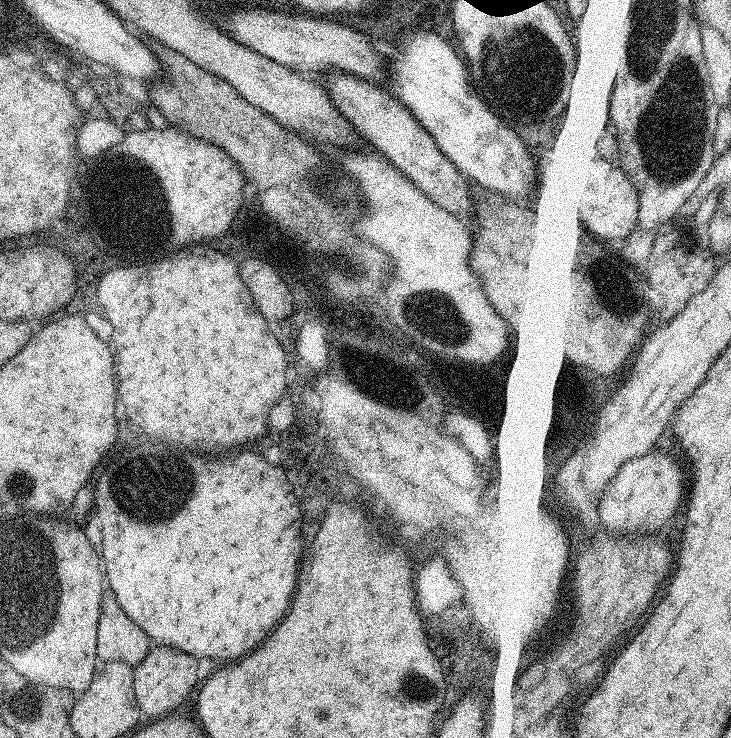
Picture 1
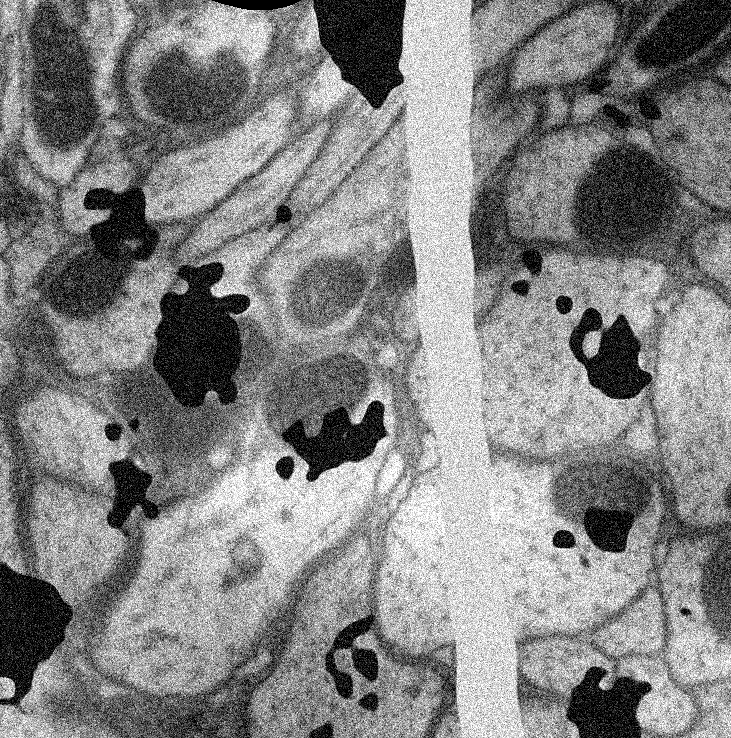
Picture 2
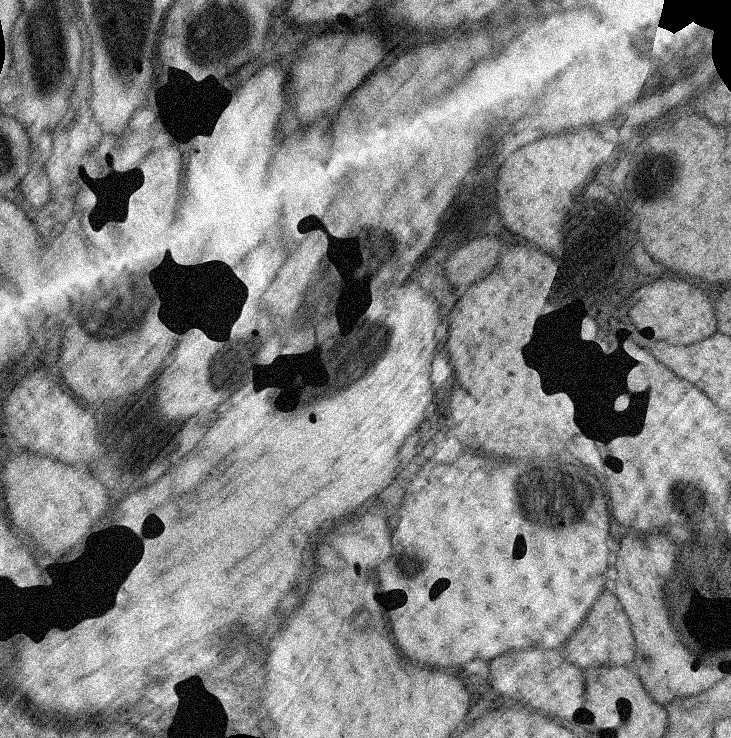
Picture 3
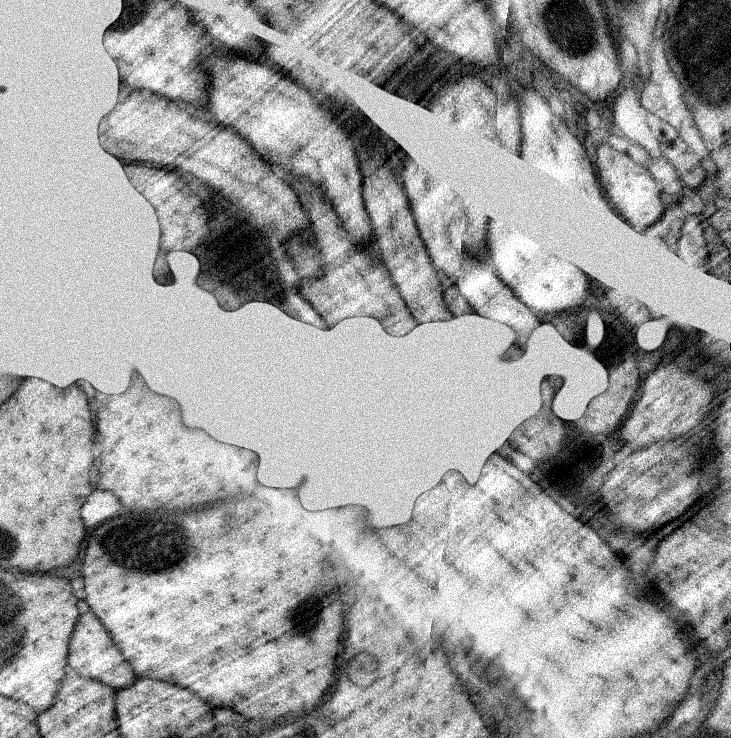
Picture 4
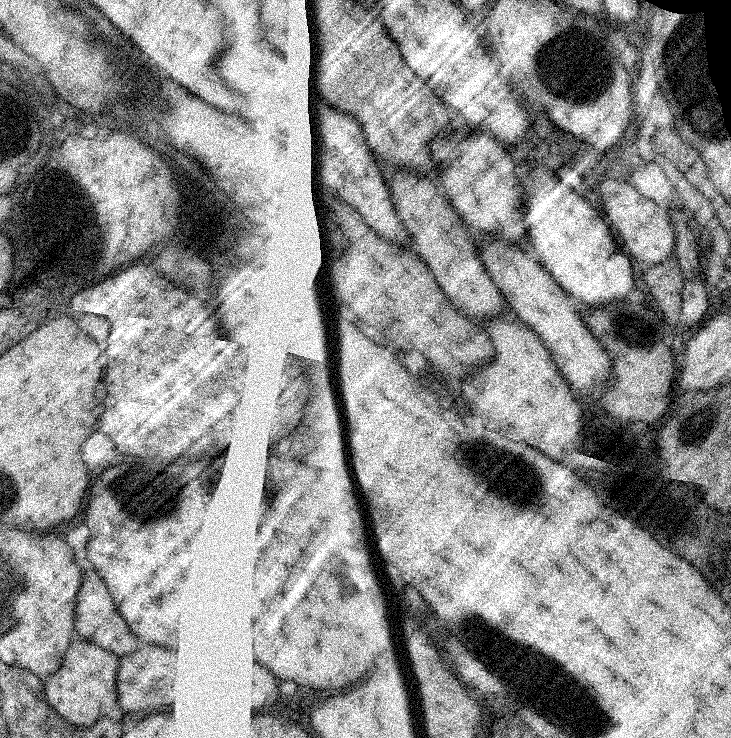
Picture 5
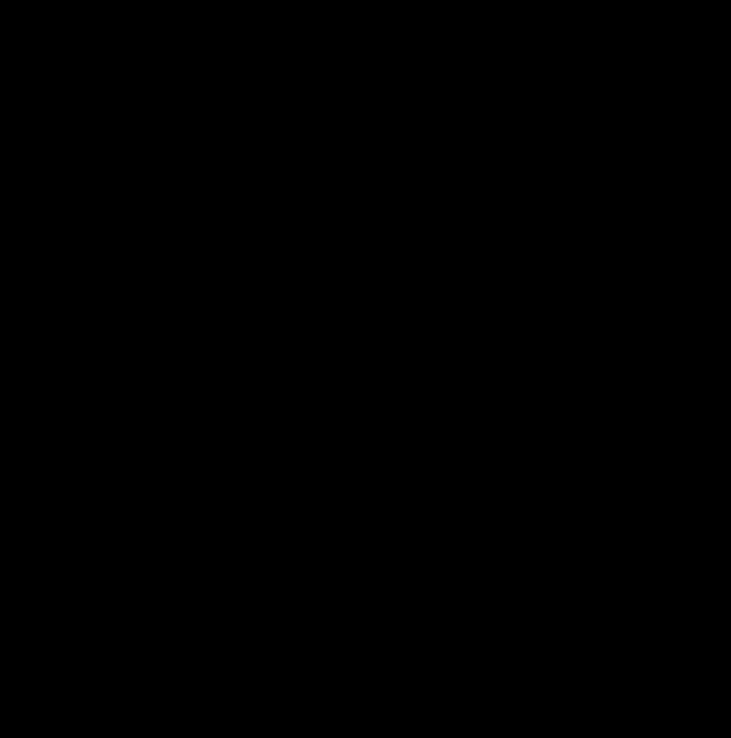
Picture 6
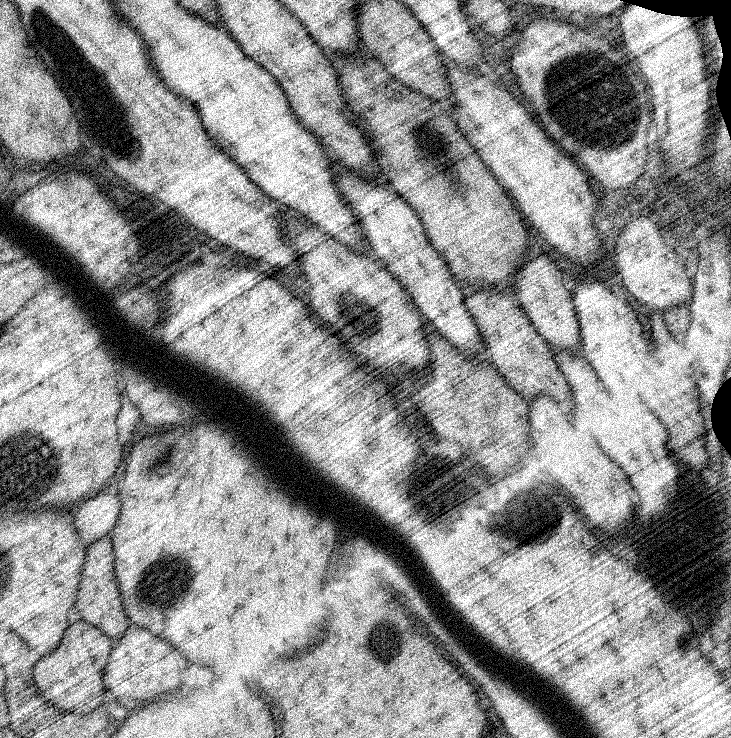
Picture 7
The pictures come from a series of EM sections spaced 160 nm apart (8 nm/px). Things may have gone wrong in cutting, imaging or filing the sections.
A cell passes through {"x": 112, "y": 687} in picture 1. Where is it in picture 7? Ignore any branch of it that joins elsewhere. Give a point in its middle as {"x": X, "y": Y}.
{"x": 72, "y": 677}

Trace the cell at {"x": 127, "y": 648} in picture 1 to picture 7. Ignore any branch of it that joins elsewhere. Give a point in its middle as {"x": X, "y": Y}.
{"x": 98, "y": 598}

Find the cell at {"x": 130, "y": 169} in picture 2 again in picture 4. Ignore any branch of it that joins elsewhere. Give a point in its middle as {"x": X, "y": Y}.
{"x": 636, "y": 197}

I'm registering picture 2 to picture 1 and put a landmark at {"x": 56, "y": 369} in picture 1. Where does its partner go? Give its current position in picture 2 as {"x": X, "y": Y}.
{"x": 707, "y": 358}

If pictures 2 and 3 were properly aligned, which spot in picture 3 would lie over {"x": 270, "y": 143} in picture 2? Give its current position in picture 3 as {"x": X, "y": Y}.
{"x": 300, "y": 85}

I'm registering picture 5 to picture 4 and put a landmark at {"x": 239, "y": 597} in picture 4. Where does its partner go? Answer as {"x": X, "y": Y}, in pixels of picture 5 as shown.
{"x": 292, "y": 560}

